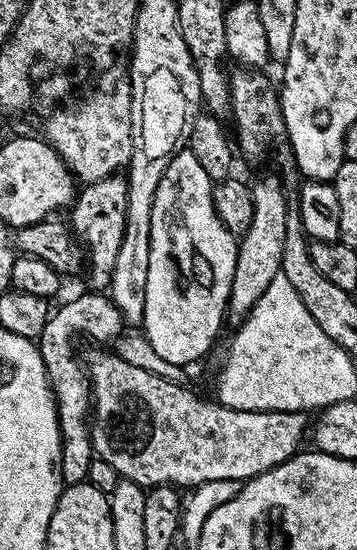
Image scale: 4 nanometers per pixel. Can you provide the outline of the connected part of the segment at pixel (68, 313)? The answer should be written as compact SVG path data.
M85 290L82 296L69 300L61 309L50 315L43 334L36 341L39 354L43 358L49 385L53 387L53 401L57 404L57 421L61 431L61 483L84 484L89 479L89 467L95 458L91 435L91 389L86 369L77 361L73 349L76 336L90 336L93 340L109 342L123 331L123 321L119 310L108 295L97 290Z

